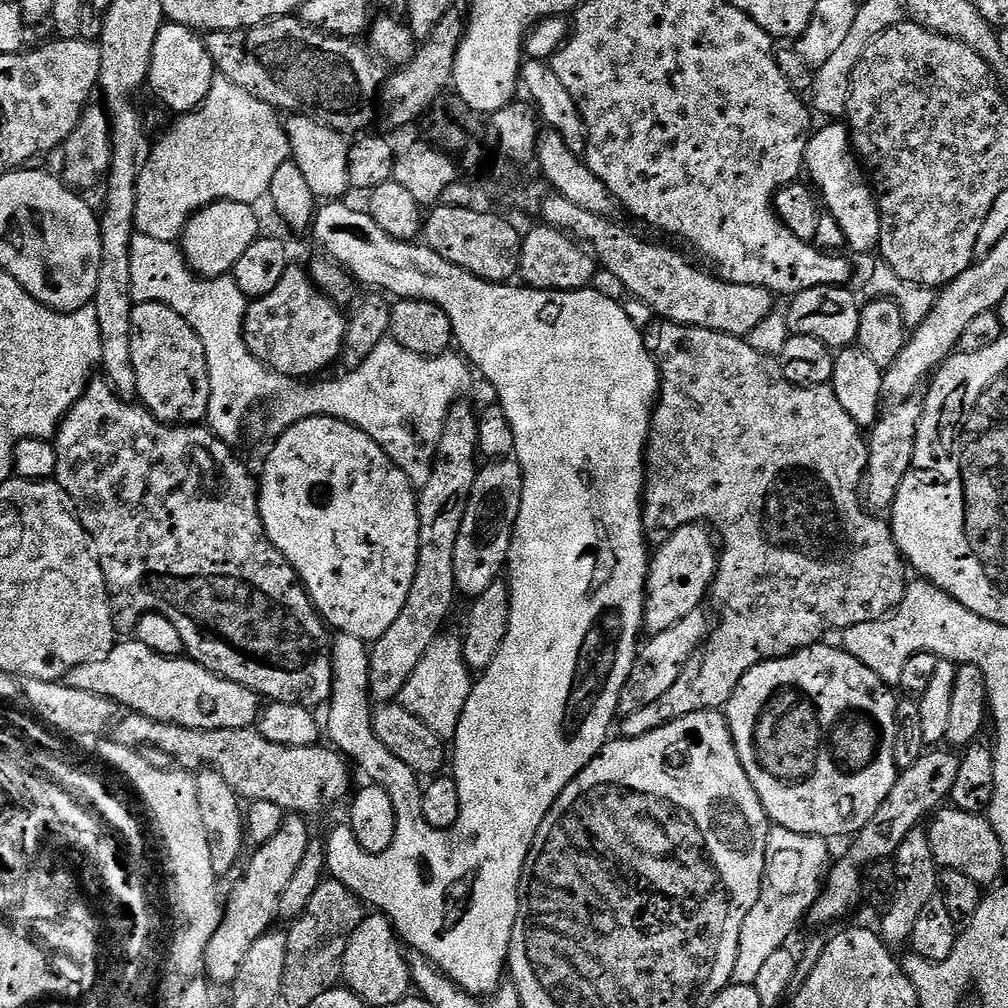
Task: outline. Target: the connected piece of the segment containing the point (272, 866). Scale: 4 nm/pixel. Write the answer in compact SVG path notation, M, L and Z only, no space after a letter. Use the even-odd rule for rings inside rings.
M300 814L285 815L282 830L274 834L270 842L255 849L256 853L249 860L244 877L237 882L229 902L227 899L218 930L204 945L202 953L204 964L208 967L207 975L215 983L221 986L231 985L242 966L242 958L246 958L246 953L250 951L250 946L254 946L254 942L258 942L262 934L269 932L275 925L272 923L277 923L282 893L290 883L291 876L298 870L302 854L306 854L310 843L308 824L304 820L307 819Z

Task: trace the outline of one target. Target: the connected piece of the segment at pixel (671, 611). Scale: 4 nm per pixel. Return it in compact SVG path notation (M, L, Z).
M687 524L674 534L670 534L666 543L659 545L650 556L648 587L644 597L643 631L648 636L657 636L662 630L670 630L674 622L682 622L682 618L697 612L701 607L700 603L709 595L719 561L717 537L705 525Z

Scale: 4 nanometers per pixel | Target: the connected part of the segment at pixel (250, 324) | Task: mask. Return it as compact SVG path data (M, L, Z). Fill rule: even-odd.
M289 266L282 282L266 294L266 298L249 303L248 313L244 315L244 341L254 358L261 360L267 368L277 372L279 376L289 378L312 378L315 372L328 368L336 359L341 359L346 348L348 320L336 309L337 301L329 298L312 283L311 275L296 266Z

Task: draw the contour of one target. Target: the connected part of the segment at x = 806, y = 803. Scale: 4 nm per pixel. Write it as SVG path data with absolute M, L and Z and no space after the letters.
M828 642L814 644L810 648L802 648L792 653L791 656L783 656L780 660L767 660L751 668L742 678L742 682L738 682L726 706L726 715L728 729L732 735L732 745L736 748L738 758L766 810L769 821L777 828L794 830L794 834L806 834L807 836L833 838L832 836L849 835L848 837L851 837L861 832L870 822L870 818L878 814L878 806L886 802L886 794L890 794L898 775L894 760L897 703L897 693L889 685L884 684L882 678L874 674L874 670L862 666L862 662L858 662L858 658L854 658L849 652L845 652L843 647L831 648Z

